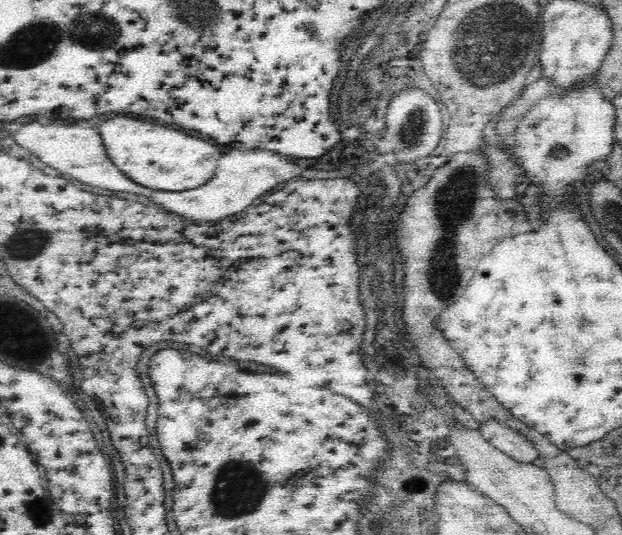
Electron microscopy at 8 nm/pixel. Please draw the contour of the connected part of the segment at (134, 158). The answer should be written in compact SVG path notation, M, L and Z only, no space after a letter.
M124 116L110 118L97 129L104 149L118 169L136 184L154 190L182 192L182 190L198 188L214 176L216 162L222 156L214 146L210 146L200 138L192 138L186 136L184 132L166 126L156 126L150 122L132 120Z

